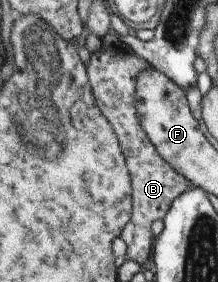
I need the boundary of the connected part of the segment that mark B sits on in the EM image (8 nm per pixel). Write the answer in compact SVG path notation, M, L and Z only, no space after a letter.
M101 49L90 55L87 74L100 112L110 122L122 151L122 156L130 175L132 186L132 214L130 222L122 229L120 238L127 244L125 260L134 260L142 265L152 252L152 224L155 220L163 220L170 205L182 192L194 188L184 176L180 176L162 160L162 156L152 146L146 132L138 122L136 110L136 76L144 70L150 70L151 64L142 60L131 50L122 54L112 54L110 50Z

